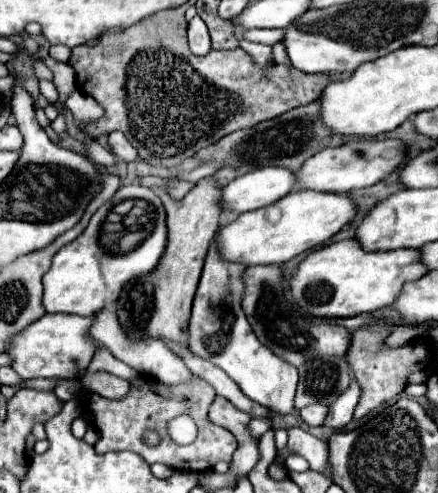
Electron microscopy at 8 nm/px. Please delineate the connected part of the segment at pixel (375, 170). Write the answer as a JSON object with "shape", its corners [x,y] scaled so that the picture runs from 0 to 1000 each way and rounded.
{"shape":[[[904,282],[795,286],[781,298],[740,302],[731,310],[721,310],[712,323],[703,323],[694,331],[694,339],[676,351],[676,379],[781,396],[804,383],[826,383],[826,379],[845,379],[845,375],[863,371],[886,351],[895,351],[918,323],[922,323],[922,294]]]}

